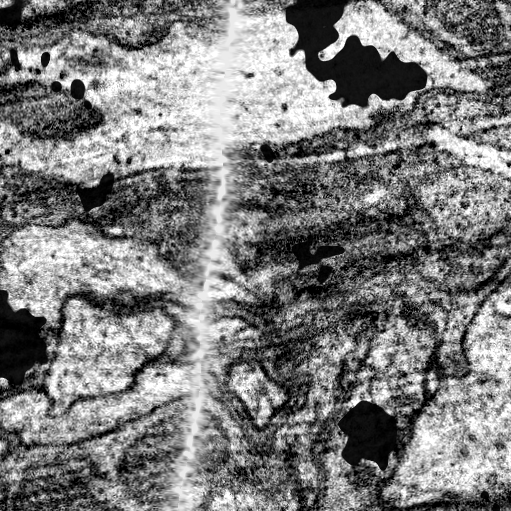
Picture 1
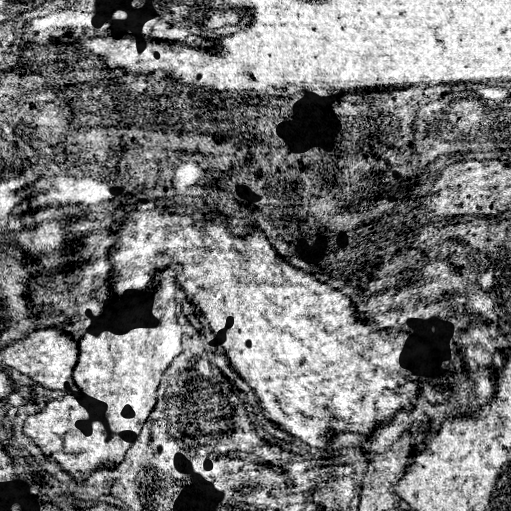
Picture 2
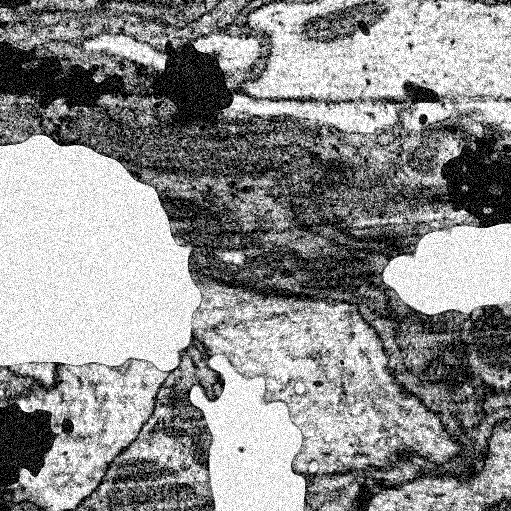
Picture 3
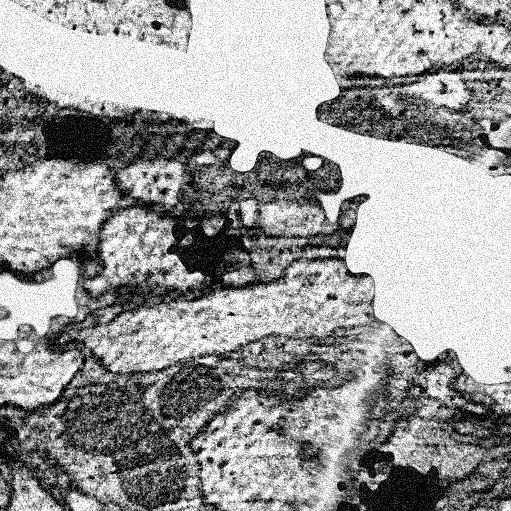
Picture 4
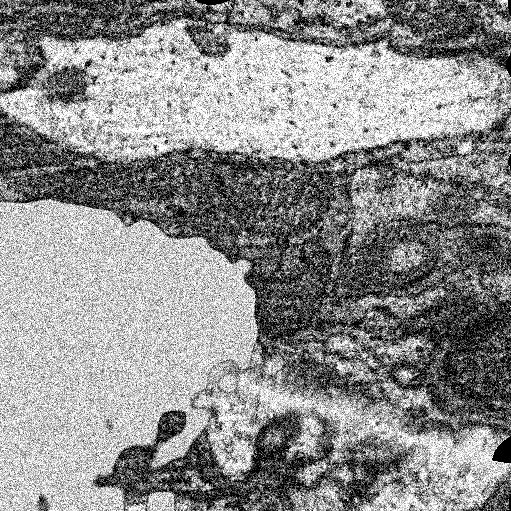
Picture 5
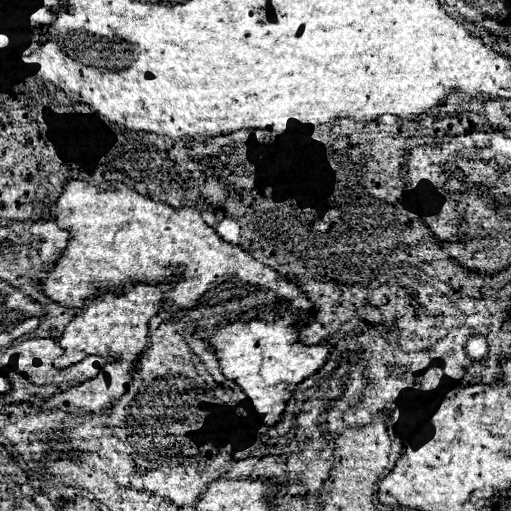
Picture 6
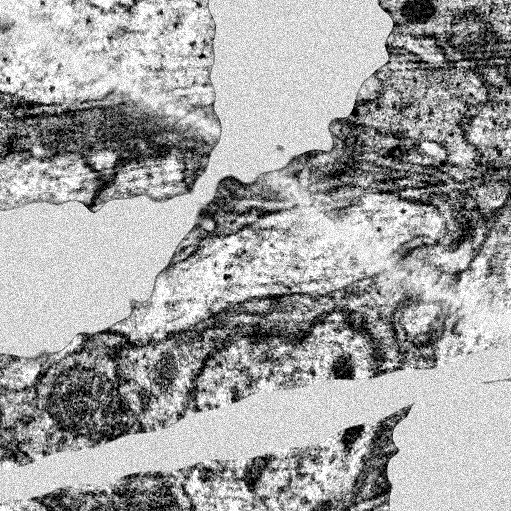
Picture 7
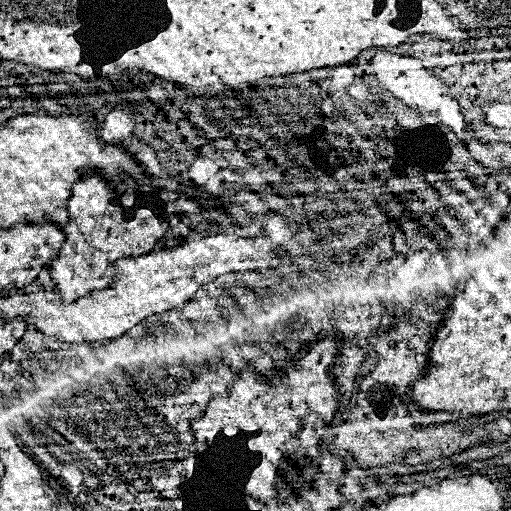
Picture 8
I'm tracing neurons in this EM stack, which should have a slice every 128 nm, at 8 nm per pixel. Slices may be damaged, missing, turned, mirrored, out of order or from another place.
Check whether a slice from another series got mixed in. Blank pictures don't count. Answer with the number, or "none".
none

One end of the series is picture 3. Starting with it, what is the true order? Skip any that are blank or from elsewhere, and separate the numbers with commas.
3, 2, 5, 6, 1, 8, 4, 7

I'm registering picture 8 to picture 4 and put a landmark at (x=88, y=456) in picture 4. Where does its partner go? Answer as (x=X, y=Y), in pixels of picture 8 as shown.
(x=66, y=413)

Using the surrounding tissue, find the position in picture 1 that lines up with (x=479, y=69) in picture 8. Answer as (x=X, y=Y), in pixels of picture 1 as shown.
(x=477, y=121)

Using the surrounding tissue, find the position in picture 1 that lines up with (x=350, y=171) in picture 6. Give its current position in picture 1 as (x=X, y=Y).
(x=349, y=196)

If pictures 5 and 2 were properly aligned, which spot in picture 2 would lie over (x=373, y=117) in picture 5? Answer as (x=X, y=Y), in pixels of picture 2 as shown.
(x=456, y=58)

